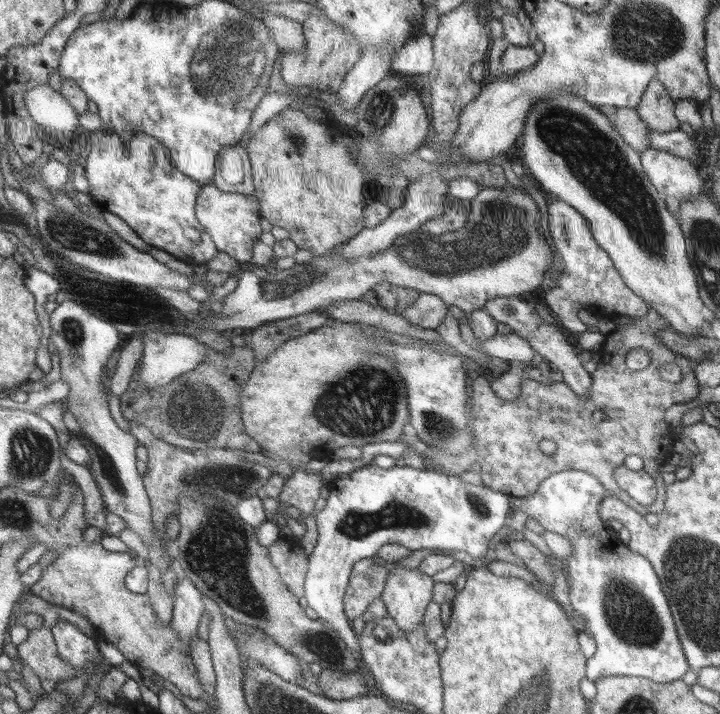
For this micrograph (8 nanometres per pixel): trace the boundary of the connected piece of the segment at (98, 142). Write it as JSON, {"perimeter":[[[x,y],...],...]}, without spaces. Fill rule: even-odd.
{"perimeter":[[[98,130],[93,131],[90,142],[88,149],[91,152],[86,158],[84,169],[90,183],[90,196],[102,212],[112,212],[124,220],[126,225],[138,234],[145,248],[156,247],[192,266],[207,263],[218,254],[215,242],[199,223],[195,210],[202,185],[189,178],[171,162],[168,147],[144,132],[134,132],[130,143],[124,143],[122,137],[114,131],[104,133]],[[195,229],[200,233],[199,241],[191,239]]]}

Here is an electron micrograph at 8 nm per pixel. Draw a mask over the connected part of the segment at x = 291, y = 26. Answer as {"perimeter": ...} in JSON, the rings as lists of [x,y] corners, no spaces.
{"perimeter":[[[266,8],[262,14],[264,24],[271,30],[272,40],[276,42],[276,46],[280,46],[280,50],[284,50],[285,54],[300,52],[306,48],[303,23],[280,14],[272,14]]]}

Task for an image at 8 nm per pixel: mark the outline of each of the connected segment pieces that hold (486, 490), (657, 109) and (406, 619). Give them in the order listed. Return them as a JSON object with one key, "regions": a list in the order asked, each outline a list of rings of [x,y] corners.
{"regions":[[[[364,465],[362,467],[356,467],[351,473],[341,474],[337,479],[328,483],[330,494],[326,498],[327,503],[320,512],[315,515],[315,523],[317,524],[318,539],[317,545],[311,553],[311,568],[308,569],[308,576],[306,578],[306,589],[303,596],[303,604],[305,606],[312,607],[312,610],[319,614],[319,618],[326,620],[331,630],[336,632],[338,638],[342,638],[347,648],[354,654],[356,659],[361,658],[362,648],[359,644],[359,638],[357,633],[353,630],[352,620],[346,617],[344,613],[344,598],[346,597],[348,582],[350,581],[350,574],[352,568],[355,566],[355,562],[364,560],[364,558],[372,558],[379,552],[380,548],[383,548],[384,544],[397,544],[405,546],[406,548],[414,550],[462,550],[467,552],[474,558],[484,558],[487,554],[487,549],[490,544],[490,539],[496,536],[500,532],[500,528],[506,524],[506,518],[508,518],[508,510],[510,510],[510,504],[508,504],[508,496],[502,491],[492,490],[490,487],[484,487],[484,485],[476,485],[460,479],[460,477],[454,477],[453,475],[445,475],[440,471],[420,469],[420,466],[395,466],[392,469],[383,469],[377,466]]],[[[655,79],[635,109],[651,130],[670,132],[680,129],[681,122],[674,115],[675,104],[664,85]]],[[[396,565],[390,568],[381,599],[401,630],[411,632],[423,622],[426,608],[432,602],[434,583],[432,577],[420,569]]]]}

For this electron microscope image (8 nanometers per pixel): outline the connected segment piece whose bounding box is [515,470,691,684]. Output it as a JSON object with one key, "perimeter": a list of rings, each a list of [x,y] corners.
{"perimeter":[[[565,470],[549,474],[536,493],[516,499],[515,505],[517,510],[536,520],[546,531],[566,536],[572,546],[572,553],[567,558],[570,602],[585,621],[586,633],[594,638],[597,645],[595,656],[588,660],[588,679],[595,682],[604,676],[632,676],[648,678],[659,684],[681,681],[682,674],[690,671],[691,666],[683,646],[680,646],[682,640],[678,640],[679,634],[676,634],[677,626],[667,593],[662,590],[650,561],[644,555],[634,553],[614,529],[610,530],[610,526],[602,522],[600,504],[609,495],[610,491],[595,475],[581,470]]]}

